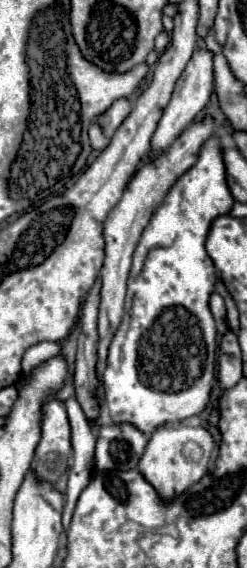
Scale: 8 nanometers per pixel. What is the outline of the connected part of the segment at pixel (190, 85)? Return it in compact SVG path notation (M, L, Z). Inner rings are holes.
M198 48L192 54L190 64L186 66L186 70L182 72L182 76L178 78L176 90L170 98L170 104L166 106L166 112L162 112L162 120L158 122L158 128L154 132L154 136L150 138L150 146L152 146L152 160L156 160L162 152L166 152L166 148L170 148L170 144L180 136L180 132L198 116L198 112L208 104L210 94L212 94L212 86L214 86L214 68L212 68L212 54L208 50Z

